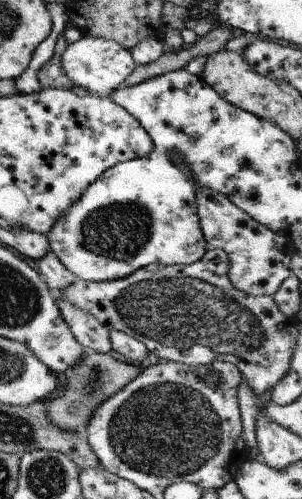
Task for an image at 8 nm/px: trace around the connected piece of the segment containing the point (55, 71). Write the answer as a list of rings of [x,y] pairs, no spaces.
[[[61,32],[57,35],[56,41],[54,42],[54,49],[52,50],[51,56],[49,56],[49,60],[47,60],[35,74],[40,89],[49,87],[52,89],[70,90],[73,87],[73,82],[67,78],[60,65],[60,56],[65,50],[65,47],[65,39],[63,32]]]

